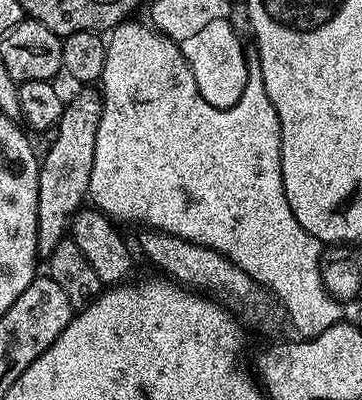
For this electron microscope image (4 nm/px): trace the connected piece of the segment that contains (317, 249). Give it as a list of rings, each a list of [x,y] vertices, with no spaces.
[[[127,20],[120,23],[109,31],[106,38],[106,59],[104,60],[104,72],[100,79],[102,115],[100,116],[100,132],[96,132],[96,157],[92,159],[89,201],[115,223],[139,222],[137,224],[139,227],[163,230],[165,234],[180,236],[192,244],[200,244],[204,248],[212,248],[216,252],[220,252],[228,260],[232,260],[232,264],[236,264],[236,268],[240,268],[249,278],[254,279],[259,286],[266,287],[267,291],[281,303],[284,310],[284,305],[286,305],[286,310],[290,313],[290,322],[294,325],[294,330],[298,333],[295,335],[299,339],[305,340],[320,336],[320,332],[332,328],[332,324],[343,321],[343,303],[339,299],[333,298],[326,291],[325,284],[322,283],[324,243],[316,240],[316,236],[312,236],[304,228],[300,228],[300,220],[296,220],[296,216],[292,216],[292,208],[288,208],[288,196],[284,196],[282,149],[278,143],[280,120],[276,116],[276,108],[272,108],[272,100],[268,100],[268,92],[264,92],[264,80],[260,76],[250,76],[238,104],[227,110],[214,108],[197,91],[192,70],[181,54],[179,43],[164,36],[145,21],[142,21],[143,23],[134,21]]]

